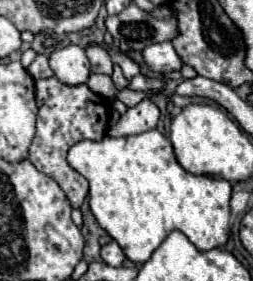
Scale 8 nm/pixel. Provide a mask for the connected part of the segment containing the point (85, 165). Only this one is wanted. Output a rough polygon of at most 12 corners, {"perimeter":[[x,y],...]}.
{"perimeter":[[159,130],[77,142],[97,224],[143,264],[169,232],[225,246],[231,184]]}

